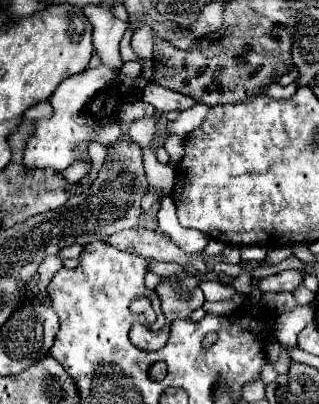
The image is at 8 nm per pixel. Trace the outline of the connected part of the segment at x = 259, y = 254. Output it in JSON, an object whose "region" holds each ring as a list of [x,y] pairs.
{"region":[[[250,245],[250,247],[240,247],[240,255],[242,255],[242,261],[264,261],[266,259],[266,249],[260,247],[260,245]]]}

